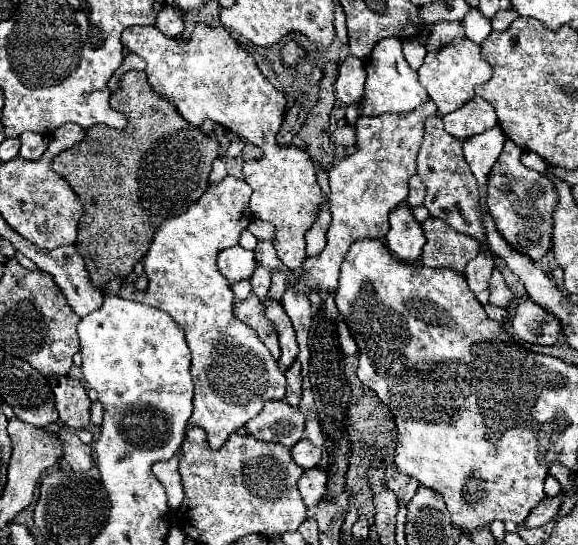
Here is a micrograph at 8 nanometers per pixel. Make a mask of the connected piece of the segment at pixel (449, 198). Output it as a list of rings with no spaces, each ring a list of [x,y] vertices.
[[[432,116],[426,120],[426,134],[418,154],[418,176],[426,184],[426,200],[424,206],[430,210],[430,216],[448,222],[452,228],[466,236],[474,236],[478,240],[480,250],[492,254],[486,248],[486,232],[482,232],[482,204],[480,204],[480,190],[470,166],[462,156],[462,142],[450,136],[440,116]]]

